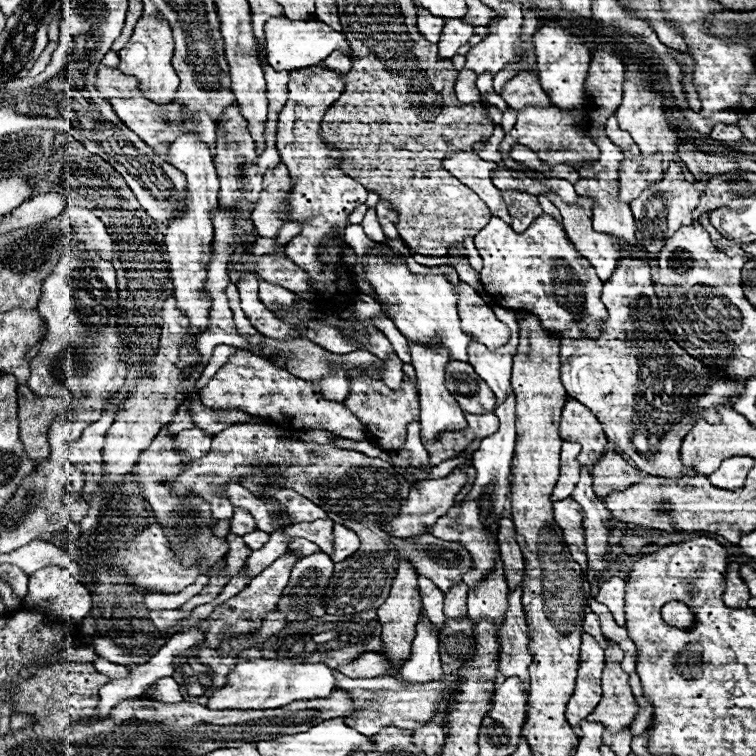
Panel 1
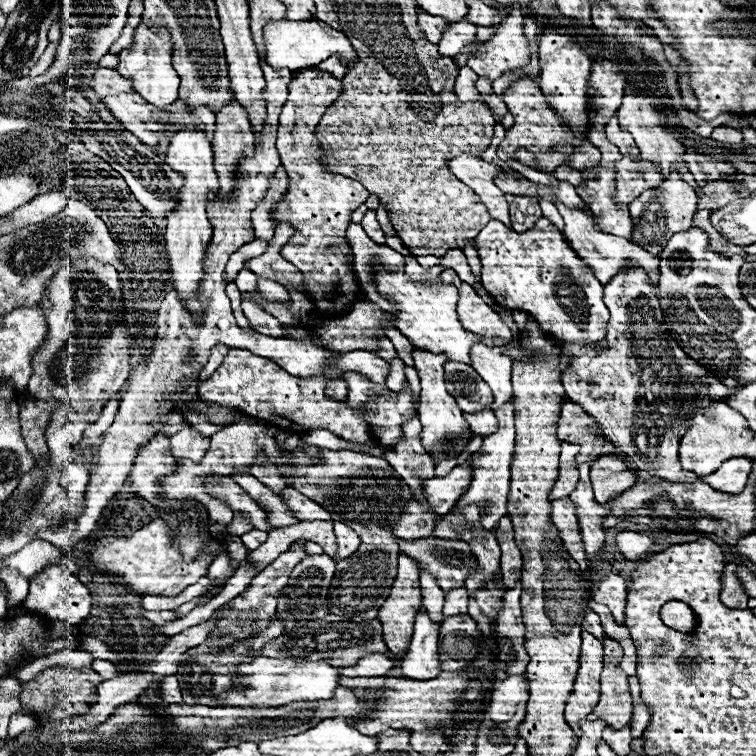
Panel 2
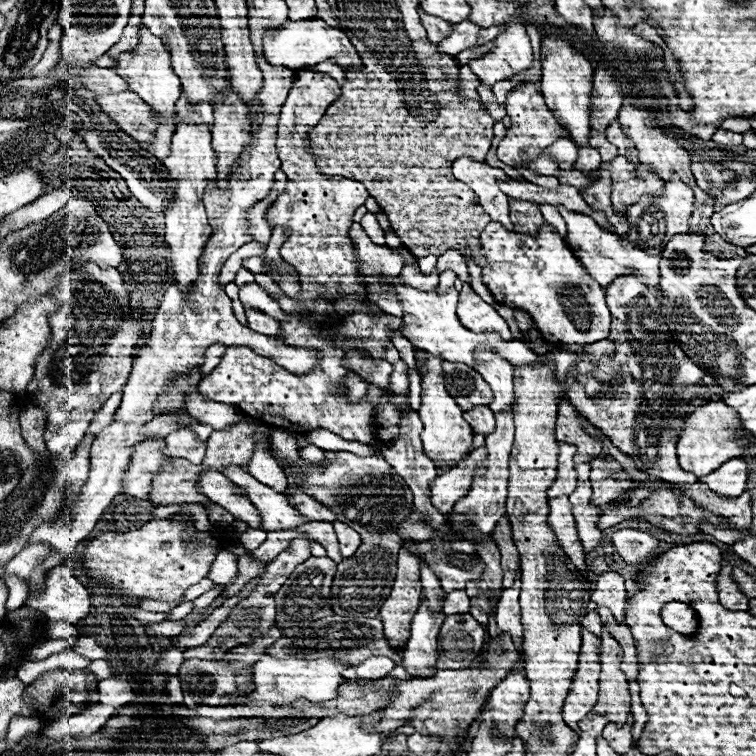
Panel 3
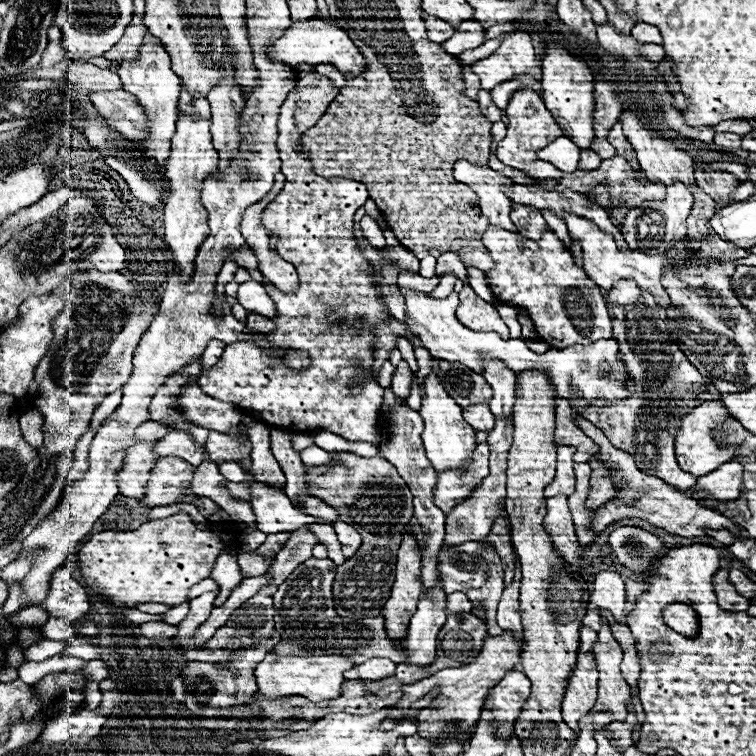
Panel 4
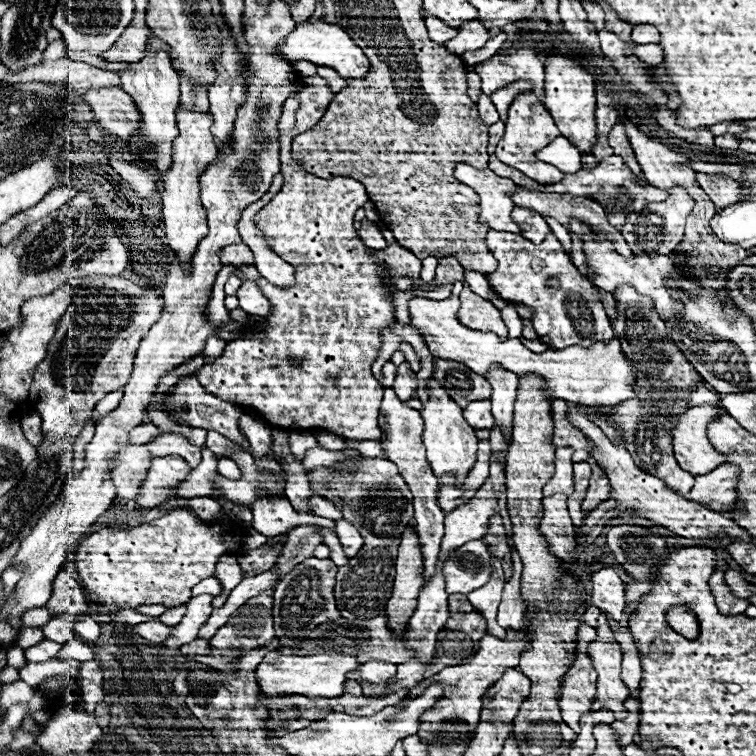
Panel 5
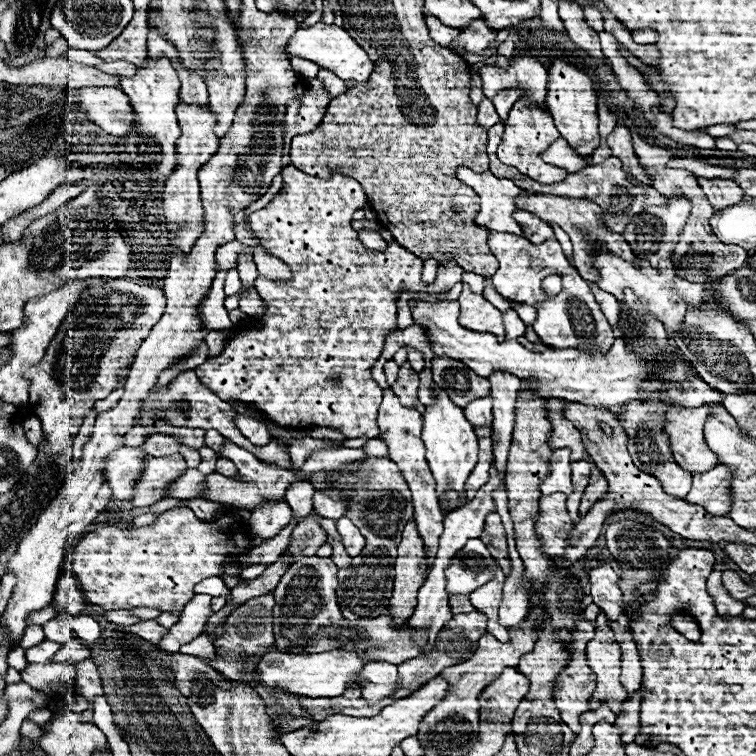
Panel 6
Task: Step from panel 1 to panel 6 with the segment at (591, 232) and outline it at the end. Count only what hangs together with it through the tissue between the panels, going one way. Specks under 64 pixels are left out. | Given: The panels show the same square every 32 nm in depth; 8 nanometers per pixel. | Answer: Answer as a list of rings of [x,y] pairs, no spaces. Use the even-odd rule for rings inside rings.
[[[600,252],[596,254],[596,260],[594,260],[594,266],[600,270],[602,274],[602,280],[596,282],[602,290],[614,294],[620,302],[624,300],[624,290],[630,288],[634,290],[636,298],[644,302],[644,310],[652,316],[656,316],[656,320],[660,320],[664,324],[664,330],[668,334],[668,338],[672,338],[676,332],[682,330],[682,318],[684,318],[684,312],[690,304],[694,304],[696,308],[700,308],[704,302],[706,302],[706,286],[704,284],[690,284],[690,282],[684,282],[684,280],[678,280],[676,278],[676,270],[672,266],[671,260],[659,261],[659,265],[656,268],[652,268],[646,260],[640,260],[642,262],[642,268],[634,268],[632,264],[612,256],[612,254],[606,254],[606,252]]]

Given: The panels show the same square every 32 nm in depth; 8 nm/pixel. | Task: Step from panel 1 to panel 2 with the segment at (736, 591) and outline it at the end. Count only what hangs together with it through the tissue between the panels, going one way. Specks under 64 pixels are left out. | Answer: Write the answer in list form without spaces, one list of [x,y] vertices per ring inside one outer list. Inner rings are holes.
[[[726,564],[726,568],[722,570],[720,602],[732,610],[746,610],[748,608],[748,596],[746,596],[746,592],[742,592],[742,584],[738,584],[734,570],[736,570],[736,564]]]

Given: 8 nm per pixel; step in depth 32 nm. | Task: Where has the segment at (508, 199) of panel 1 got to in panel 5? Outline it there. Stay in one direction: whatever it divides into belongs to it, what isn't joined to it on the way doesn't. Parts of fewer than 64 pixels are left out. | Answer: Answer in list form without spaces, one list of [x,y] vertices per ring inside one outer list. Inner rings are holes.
[[[516,206],[514,212],[512,212],[512,220],[520,226],[522,236],[526,236],[532,242],[542,242],[546,238],[546,234],[552,234],[546,220],[540,218],[540,214],[536,214],[532,210]]]

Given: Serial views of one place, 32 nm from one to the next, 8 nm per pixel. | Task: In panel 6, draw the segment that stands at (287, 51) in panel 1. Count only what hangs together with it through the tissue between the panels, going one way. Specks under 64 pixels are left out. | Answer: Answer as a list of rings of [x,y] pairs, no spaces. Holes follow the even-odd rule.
[[[318,22],[314,26],[310,26],[310,28],[298,28],[296,34],[290,38],[288,54],[312,60],[320,68],[332,70],[342,80],[354,80],[354,82],[362,82],[364,84],[364,82],[368,82],[370,74],[374,72],[374,62],[370,60],[366,50],[362,46],[358,46],[344,28],[334,26],[334,24],[328,26],[328,24]]]

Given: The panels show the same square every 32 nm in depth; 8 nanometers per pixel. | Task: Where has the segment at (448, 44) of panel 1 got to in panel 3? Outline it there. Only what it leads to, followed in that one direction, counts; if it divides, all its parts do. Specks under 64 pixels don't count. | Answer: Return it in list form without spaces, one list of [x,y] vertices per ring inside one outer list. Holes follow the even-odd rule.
[[[464,20],[462,24],[454,24],[452,34],[446,40],[442,40],[440,50],[450,56],[456,56],[462,50],[474,48],[474,46],[478,46],[478,40],[480,40],[478,32],[480,32],[480,26],[470,20]]]

